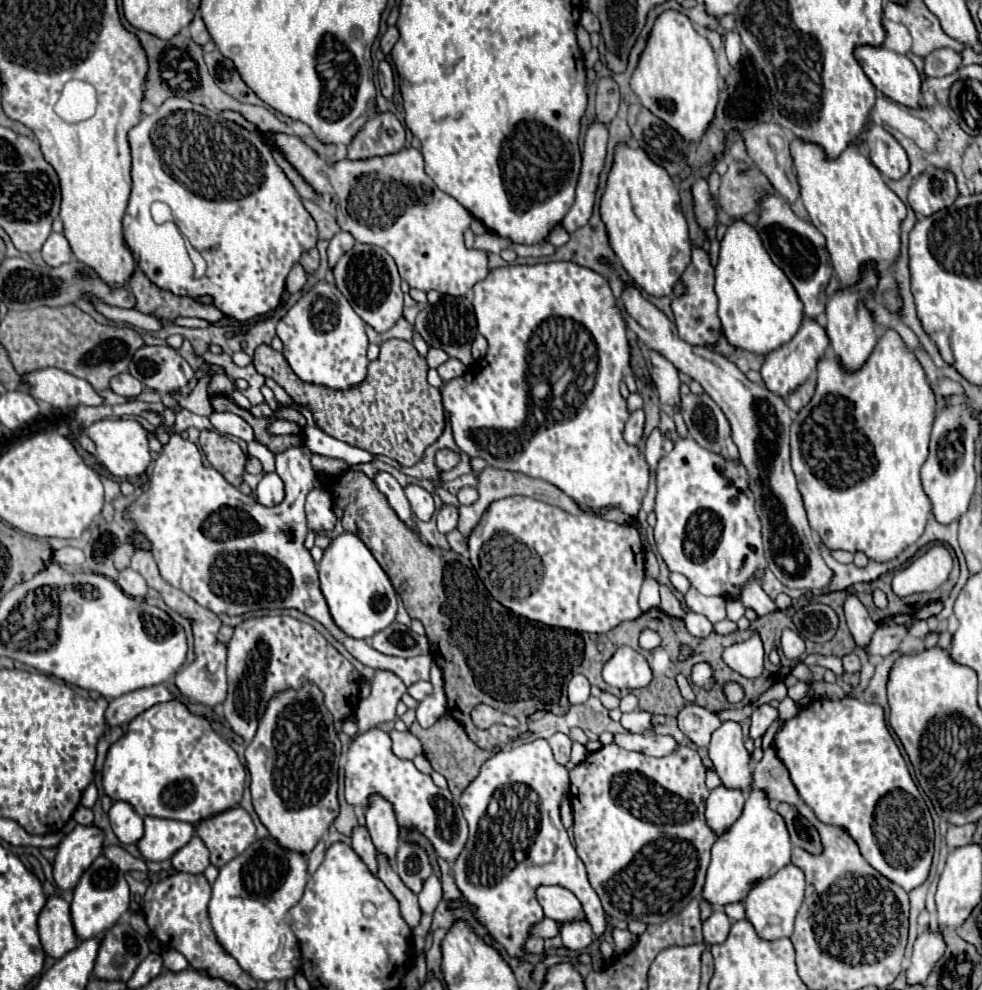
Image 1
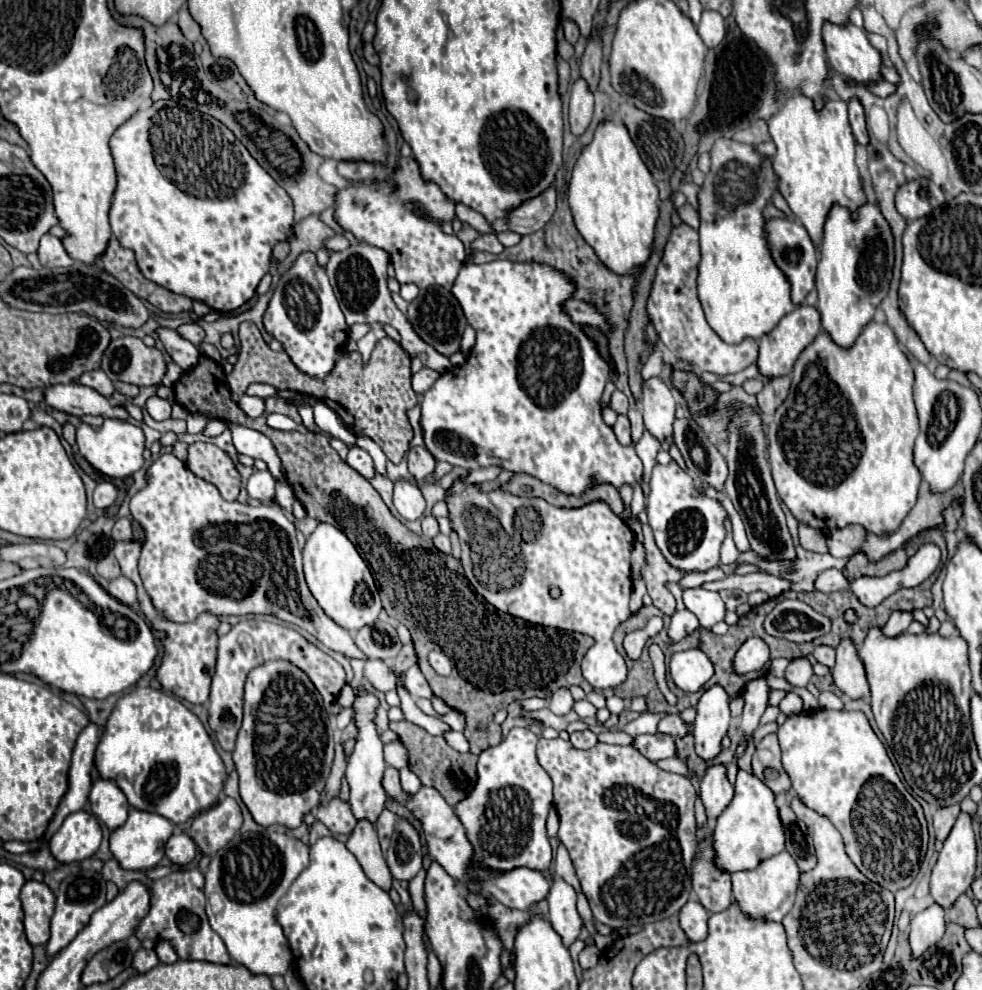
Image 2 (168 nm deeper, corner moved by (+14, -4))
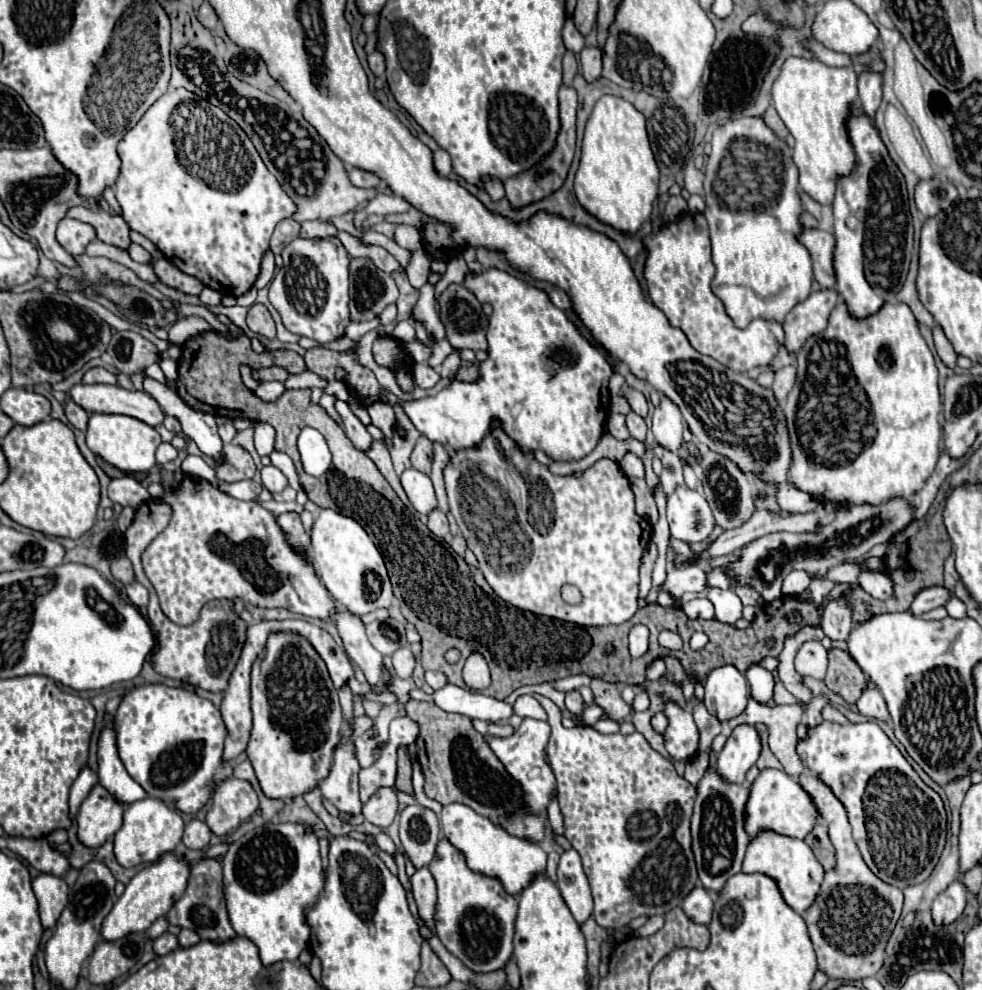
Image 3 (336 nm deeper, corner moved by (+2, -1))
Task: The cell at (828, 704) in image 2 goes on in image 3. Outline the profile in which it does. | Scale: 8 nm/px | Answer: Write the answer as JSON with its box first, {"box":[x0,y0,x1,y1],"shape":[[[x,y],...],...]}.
{"box":[804,695,828,727],"shape":[[[820,695],[818,697],[812,697],[808,702],[806,710],[806,718],[804,718],[804,724],[807,727],[815,727],[822,723],[822,709],[828,704],[827,699]]]}

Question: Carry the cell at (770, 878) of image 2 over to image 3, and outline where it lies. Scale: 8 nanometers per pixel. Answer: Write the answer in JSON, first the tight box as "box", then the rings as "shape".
{"box":[742,832,824,914],"shape":[[[760,832],[760,836],[754,836],[748,844],[746,858],[742,872],[752,874],[752,872],[762,872],[772,876],[778,882],[778,888],[790,908],[794,908],[798,914],[804,914],[812,904],[816,894],[820,892],[820,884],[824,878],[824,868],[816,860],[812,848],[804,840],[790,838],[790,836],[780,836],[778,832]]]}

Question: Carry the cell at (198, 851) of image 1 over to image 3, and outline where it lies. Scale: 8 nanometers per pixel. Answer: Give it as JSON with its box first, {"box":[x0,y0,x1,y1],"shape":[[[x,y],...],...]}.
{"box":[182,818,212,850],"shape":[[[192,818],[184,828],[182,842],[186,844],[186,848],[194,848],[194,850],[196,848],[206,848],[208,842],[210,842],[210,836],[212,836],[212,832],[206,826],[206,822],[202,822],[198,818]]]}

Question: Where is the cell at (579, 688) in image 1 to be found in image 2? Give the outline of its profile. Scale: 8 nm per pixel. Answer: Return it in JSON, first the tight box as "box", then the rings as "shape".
{"box":[550,689,574,715],"shape":[[[558,689],[552,697],[550,697],[550,711],[556,715],[566,715],[574,705],[574,699],[570,695],[568,689]]]}

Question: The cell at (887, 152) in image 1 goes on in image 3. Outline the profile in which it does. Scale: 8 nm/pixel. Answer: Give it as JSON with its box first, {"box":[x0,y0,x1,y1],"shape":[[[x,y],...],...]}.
{"box":[858,72,882,116],"shape":[[[862,72],[858,76],[858,92],[860,92],[860,106],[868,116],[874,116],[876,108],[882,100],[882,74],[880,72]]]}

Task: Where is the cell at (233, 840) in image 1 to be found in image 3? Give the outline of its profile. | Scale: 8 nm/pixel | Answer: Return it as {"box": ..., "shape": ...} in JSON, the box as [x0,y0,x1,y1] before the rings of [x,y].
{"box":[206,776,258,836],"shape":[[[230,776],[228,780],[220,780],[216,784],[214,794],[212,794],[212,808],[206,814],[206,824],[210,826],[210,830],[216,836],[226,836],[234,828],[238,828],[240,822],[246,822],[256,812],[256,808],[258,808],[258,796],[256,796],[252,784],[248,780],[240,780],[240,778]]]}

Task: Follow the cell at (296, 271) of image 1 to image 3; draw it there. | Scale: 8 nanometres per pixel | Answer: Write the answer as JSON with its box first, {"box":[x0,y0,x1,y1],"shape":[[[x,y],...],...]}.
{"box":[254,250,276,289],"shape":[[[269,250],[262,259],[261,272],[254,284],[257,289],[266,287],[272,280],[276,269],[274,254]]]}

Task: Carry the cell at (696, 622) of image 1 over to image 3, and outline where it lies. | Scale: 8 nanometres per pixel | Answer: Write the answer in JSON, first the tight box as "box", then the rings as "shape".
{"box":[682,598,714,620],"shape":[[[696,598],[688,604],[684,604],[682,610],[686,612],[688,618],[704,618],[704,620],[714,618],[714,608],[712,608],[712,602],[708,598]]]}

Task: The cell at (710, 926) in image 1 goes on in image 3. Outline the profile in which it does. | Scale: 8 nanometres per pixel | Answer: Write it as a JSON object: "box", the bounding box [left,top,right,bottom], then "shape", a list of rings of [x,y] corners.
{"box":[682,886,712,924],"shape":[[[696,886],[682,904],[684,914],[694,920],[696,924],[710,924],[712,920],[712,896],[708,890],[704,890],[702,886]]]}

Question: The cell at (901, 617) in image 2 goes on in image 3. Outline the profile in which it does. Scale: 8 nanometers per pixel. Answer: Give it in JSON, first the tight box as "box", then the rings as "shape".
{"box":[910,586,950,614],"shape":[[[936,586],[936,588],[922,588],[916,596],[914,602],[910,606],[910,612],[914,614],[924,614],[928,610],[934,610],[938,606],[944,606],[950,600],[950,590],[944,586]]]}

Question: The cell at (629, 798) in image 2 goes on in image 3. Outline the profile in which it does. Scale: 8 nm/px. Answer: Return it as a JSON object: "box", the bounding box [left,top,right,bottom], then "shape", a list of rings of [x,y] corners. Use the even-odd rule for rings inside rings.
{"box":[534,694,698,930],"shape":[[[534,694],[534,698],[546,708],[548,724],[552,726],[546,752],[556,776],[564,836],[582,856],[584,872],[594,896],[594,920],[602,928],[620,930],[642,914],[668,914],[672,908],[680,906],[684,896],[698,884],[698,872],[690,850],[690,816],[696,788],[678,776],[672,762],[652,750],[640,732],[622,736],[620,732],[600,734],[592,726],[564,728],[562,710],[542,694]],[[620,904],[624,904],[624,914],[616,910]]]}

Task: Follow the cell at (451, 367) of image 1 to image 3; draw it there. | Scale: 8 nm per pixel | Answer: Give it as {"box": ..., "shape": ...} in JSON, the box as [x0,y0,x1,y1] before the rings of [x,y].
{"box":[412,362,440,388],"shape":[[[422,362],[412,366],[412,380],[420,388],[432,388],[440,380],[440,376],[426,362]]]}

